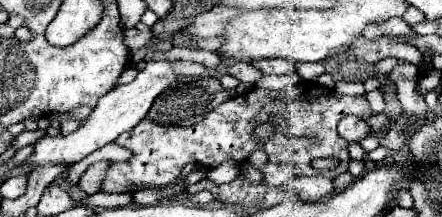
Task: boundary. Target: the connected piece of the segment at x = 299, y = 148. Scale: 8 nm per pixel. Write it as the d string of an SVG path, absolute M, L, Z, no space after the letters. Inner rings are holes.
M306 82L305 88L298 90L298 84L292 88L284 88L280 92L272 90L260 90L254 88L242 96L236 96L218 108L210 112L200 124L180 128L180 126L160 126L150 120L142 120L132 130L124 132L116 144L124 144L124 148L132 150L134 156L128 162L112 162L104 182L102 192L128 192L132 186L158 186L164 188L178 180L182 168L188 162L198 162L206 168L214 168L222 164L224 160L236 160L244 162L252 150L258 148L258 140L252 138L252 130L260 122L268 122L274 126L274 134L268 140L262 140L266 154L272 162L290 164L298 174L306 172L308 176L314 174L326 174L328 178L336 178L342 172L348 170L348 142L336 132L338 120L344 116L354 114L366 120L372 110L368 106L366 98L354 98L354 96L342 96L334 88L317 86ZM302 136L316 136L320 142L318 146L310 148L302 142ZM334 156L338 160L338 166L328 172L314 170L310 162L314 158L326 158Z

